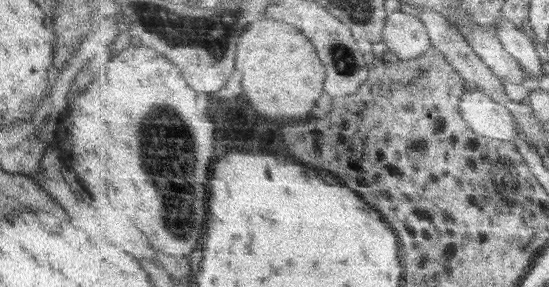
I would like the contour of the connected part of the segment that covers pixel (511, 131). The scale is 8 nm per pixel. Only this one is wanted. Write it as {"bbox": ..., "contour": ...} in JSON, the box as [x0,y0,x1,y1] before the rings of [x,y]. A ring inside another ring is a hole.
{"bbox":[460,90,519,143],"contour":[[[483,90],[463,94],[460,111],[474,132],[486,140],[512,143],[519,137],[513,114]]]}

